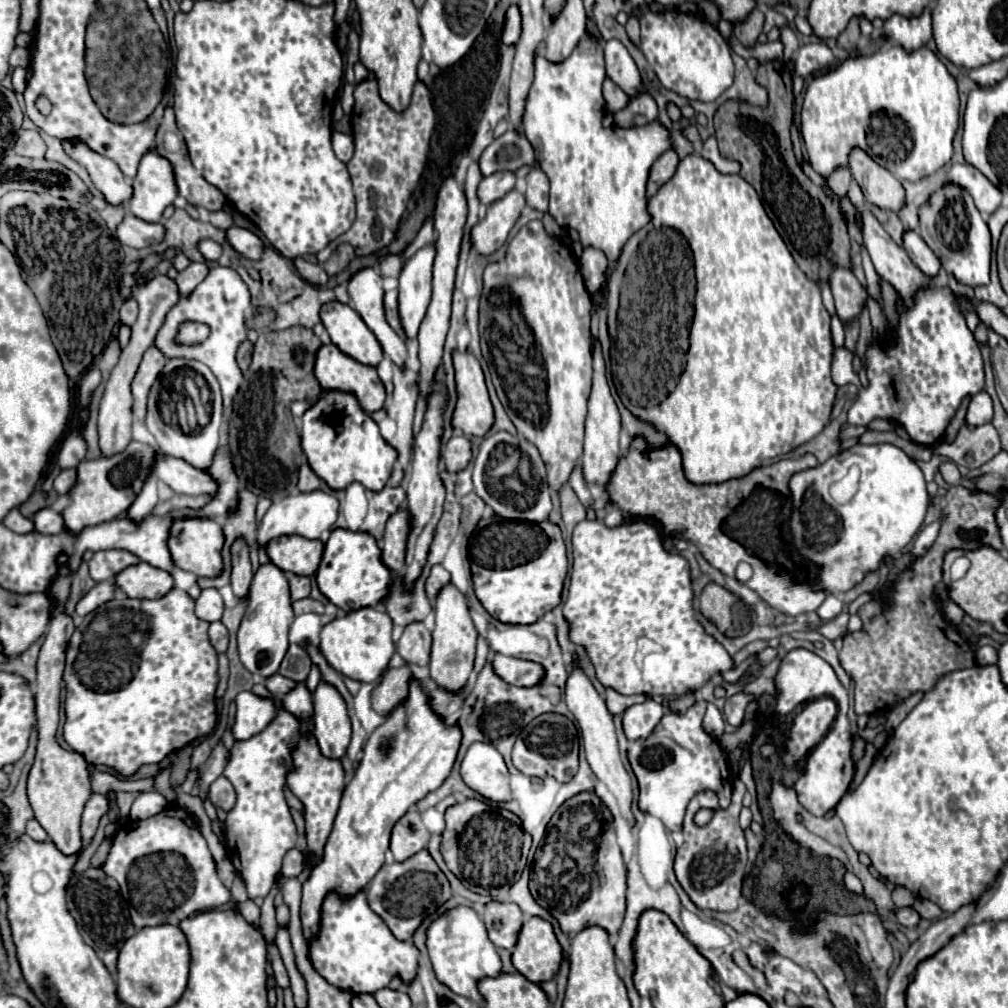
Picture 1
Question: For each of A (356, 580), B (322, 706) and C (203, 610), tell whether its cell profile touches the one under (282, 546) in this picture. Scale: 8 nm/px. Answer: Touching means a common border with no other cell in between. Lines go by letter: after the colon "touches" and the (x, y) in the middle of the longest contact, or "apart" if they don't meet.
A: touches (320, 558)
B: apart
C: apart

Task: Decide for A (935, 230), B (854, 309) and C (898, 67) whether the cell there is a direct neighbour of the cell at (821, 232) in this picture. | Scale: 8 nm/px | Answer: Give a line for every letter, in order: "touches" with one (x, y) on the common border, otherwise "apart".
A: apart
B: touches (838, 267)
C: touches (835, 168)

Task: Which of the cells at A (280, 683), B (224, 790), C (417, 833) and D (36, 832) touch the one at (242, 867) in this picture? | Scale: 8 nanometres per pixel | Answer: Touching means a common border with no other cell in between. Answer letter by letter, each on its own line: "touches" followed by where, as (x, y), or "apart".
A: touches (270, 691)
B: touches (234, 790)
C: apart
D: apart

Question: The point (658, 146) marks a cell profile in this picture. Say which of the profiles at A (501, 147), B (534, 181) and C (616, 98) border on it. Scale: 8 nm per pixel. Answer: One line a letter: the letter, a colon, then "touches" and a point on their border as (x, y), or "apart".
A: touches (531, 145)
B: touches (549, 184)
C: touches (602, 94)

